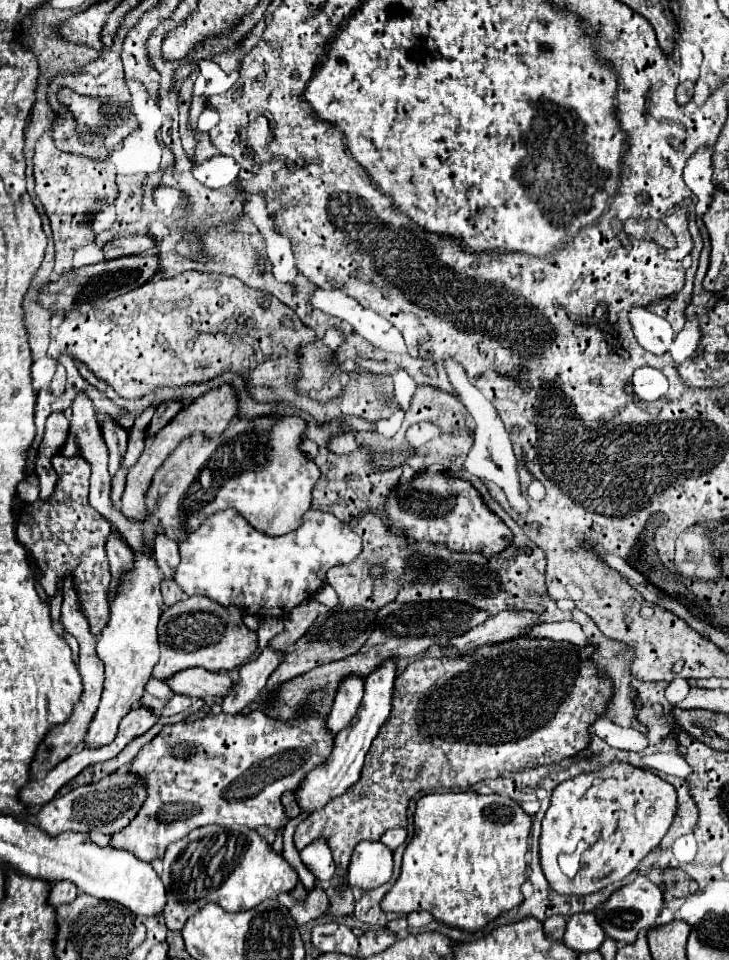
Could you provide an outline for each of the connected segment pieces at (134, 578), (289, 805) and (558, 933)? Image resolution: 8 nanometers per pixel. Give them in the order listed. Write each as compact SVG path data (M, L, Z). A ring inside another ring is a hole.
M135 553L133 571L121 575L117 597L109 603L109 623L97 641L97 655L105 663L105 689L101 695L99 709L91 727L83 739L85 747L103 747L115 739L119 721L131 711L131 707L143 697L145 685L151 679L151 671L159 661L157 623L161 615L161 593L159 593L159 567L147 555Z
M285 792L281 798L281 802L289 819L296 818L300 814L301 810L299 809L292 792Z
M553 915L553 917L549 917L549 919L543 923L543 927L545 927L547 935L551 935L551 939L561 941L561 939L563 939L563 933L565 933L565 923L567 923L565 917Z

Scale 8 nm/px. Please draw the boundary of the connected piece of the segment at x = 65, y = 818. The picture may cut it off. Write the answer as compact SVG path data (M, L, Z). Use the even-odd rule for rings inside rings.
M113 773L113 775L107 775L105 779L101 779L99 783L77 787L77 789L69 791L67 795L55 797L53 801L49 801L47 805L43 805L39 809L35 819L37 819L39 827L49 835L61 835L65 831L87 833L95 827L101 833L113 835L117 831L121 831L135 817L135 813L139 811L143 801L145 801L145 787L139 777L135 777L131 773Z

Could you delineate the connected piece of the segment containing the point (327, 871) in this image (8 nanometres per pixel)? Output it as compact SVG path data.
M315 839L315 843L309 843L303 851L301 851L301 861L309 867L309 871L321 879L323 887L329 887L331 877L335 875L335 863L331 857L331 849L327 847L327 843L323 843L323 839Z

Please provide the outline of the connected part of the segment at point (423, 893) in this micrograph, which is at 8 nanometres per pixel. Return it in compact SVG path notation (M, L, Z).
M435 793L417 801L413 815L415 833L403 853L401 875L391 891L383 897L383 911L413 913L429 911L437 921L465 931L477 931L501 913L523 903L521 885L525 883L531 817L511 797L465 793Z

